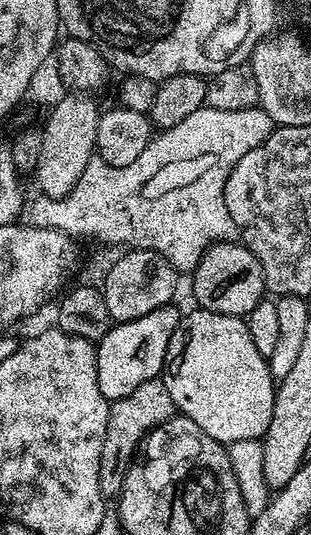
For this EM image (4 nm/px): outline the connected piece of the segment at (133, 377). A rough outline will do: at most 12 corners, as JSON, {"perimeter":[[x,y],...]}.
{"perimeter":[[171,303],[97,342],[107,401],[161,374],[184,316]]}

